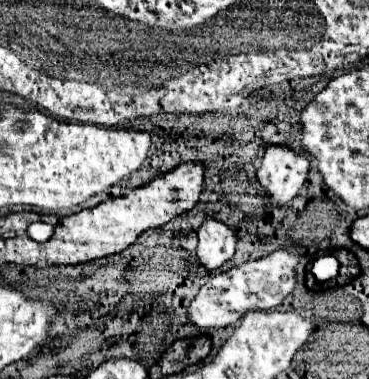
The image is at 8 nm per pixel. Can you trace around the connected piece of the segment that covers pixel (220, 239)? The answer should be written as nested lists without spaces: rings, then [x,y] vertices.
[[[205,220],[199,228],[197,260],[207,270],[213,272],[221,268],[235,254],[235,234],[233,230],[219,220]]]

